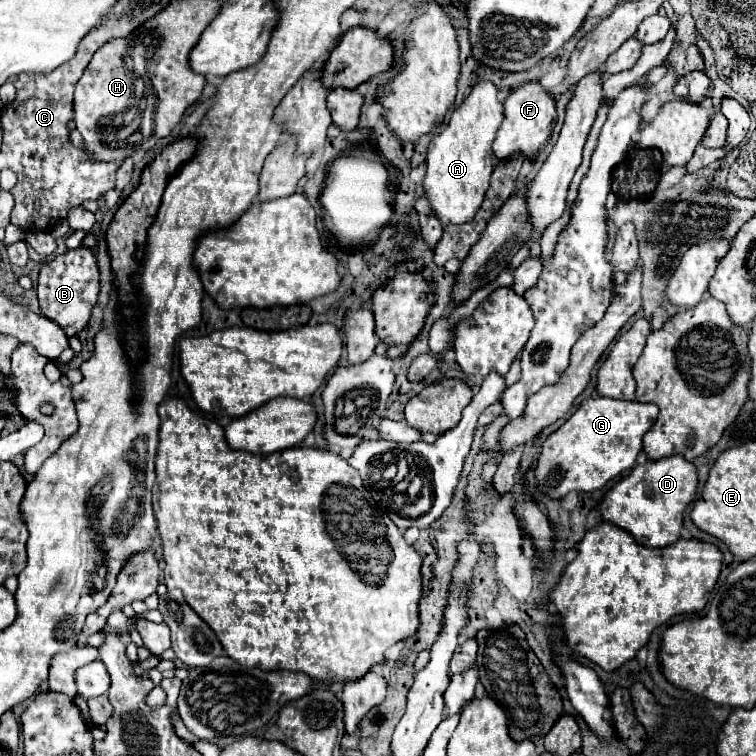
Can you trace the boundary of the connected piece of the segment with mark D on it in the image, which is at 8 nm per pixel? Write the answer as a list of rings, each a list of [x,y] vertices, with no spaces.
[[[671,455],[659,461],[635,465],[621,477],[599,503],[599,515],[605,523],[625,529],[643,547],[667,547],[679,539],[683,513],[697,491],[697,469],[683,455]]]

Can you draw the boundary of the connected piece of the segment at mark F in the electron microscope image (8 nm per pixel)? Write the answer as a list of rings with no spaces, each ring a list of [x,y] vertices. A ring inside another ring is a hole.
[[[535,81],[521,85],[505,101],[505,119],[501,127],[497,129],[497,137],[491,147],[495,159],[509,161],[515,155],[533,159],[539,153],[539,149],[549,141],[551,131],[555,127],[555,119],[557,119],[557,111],[555,111],[555,101],[551,99],[551,95]]]

